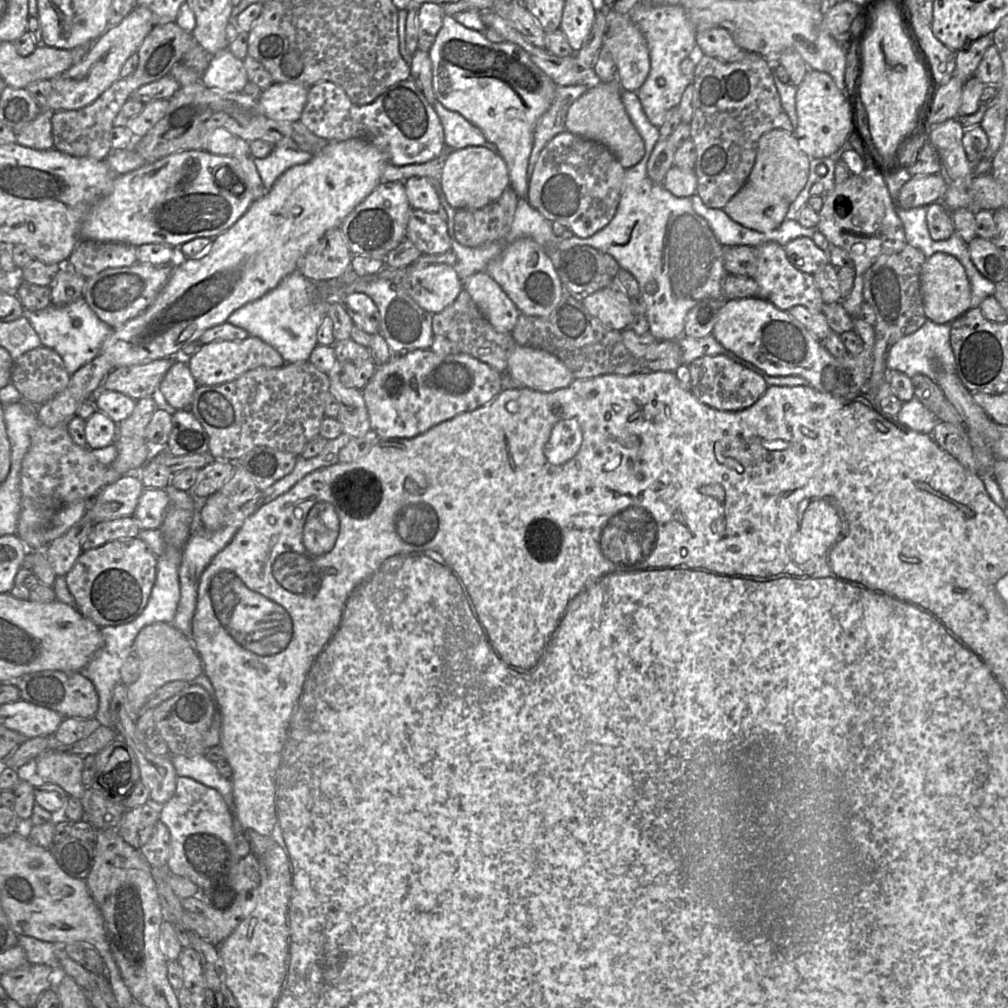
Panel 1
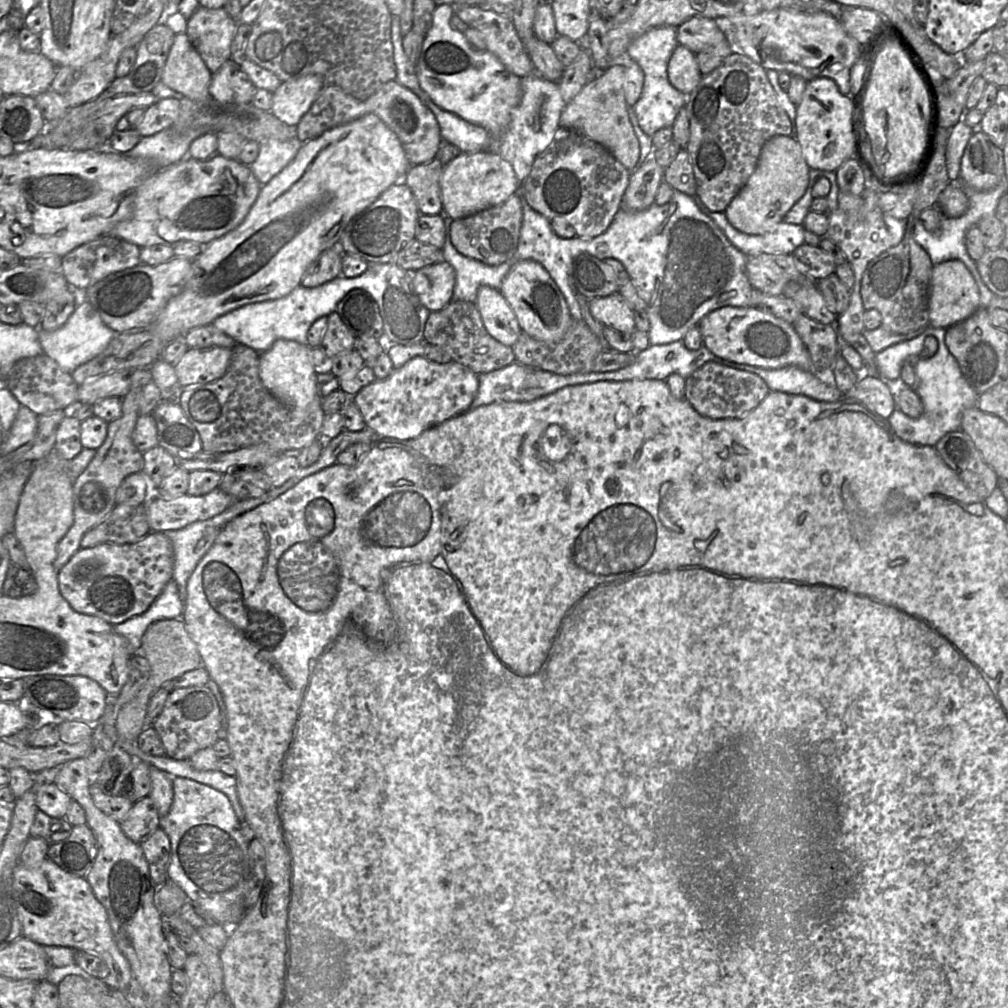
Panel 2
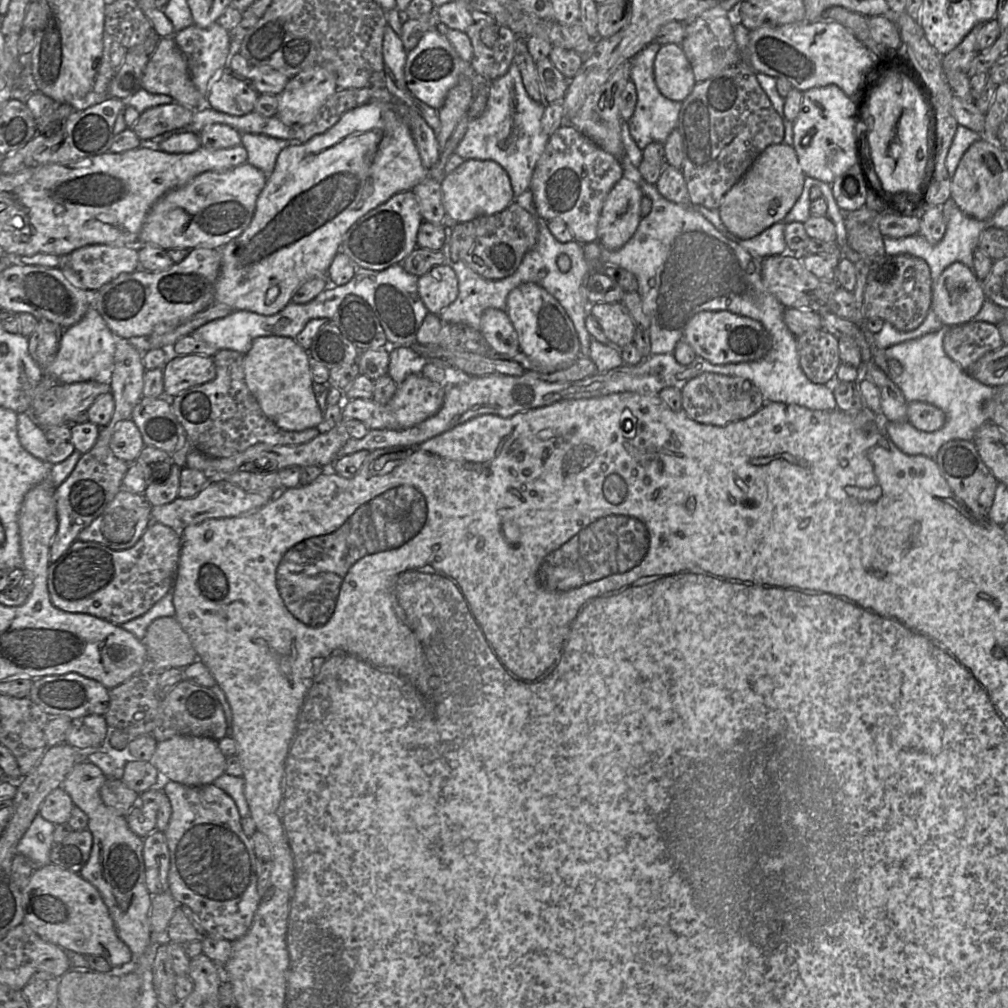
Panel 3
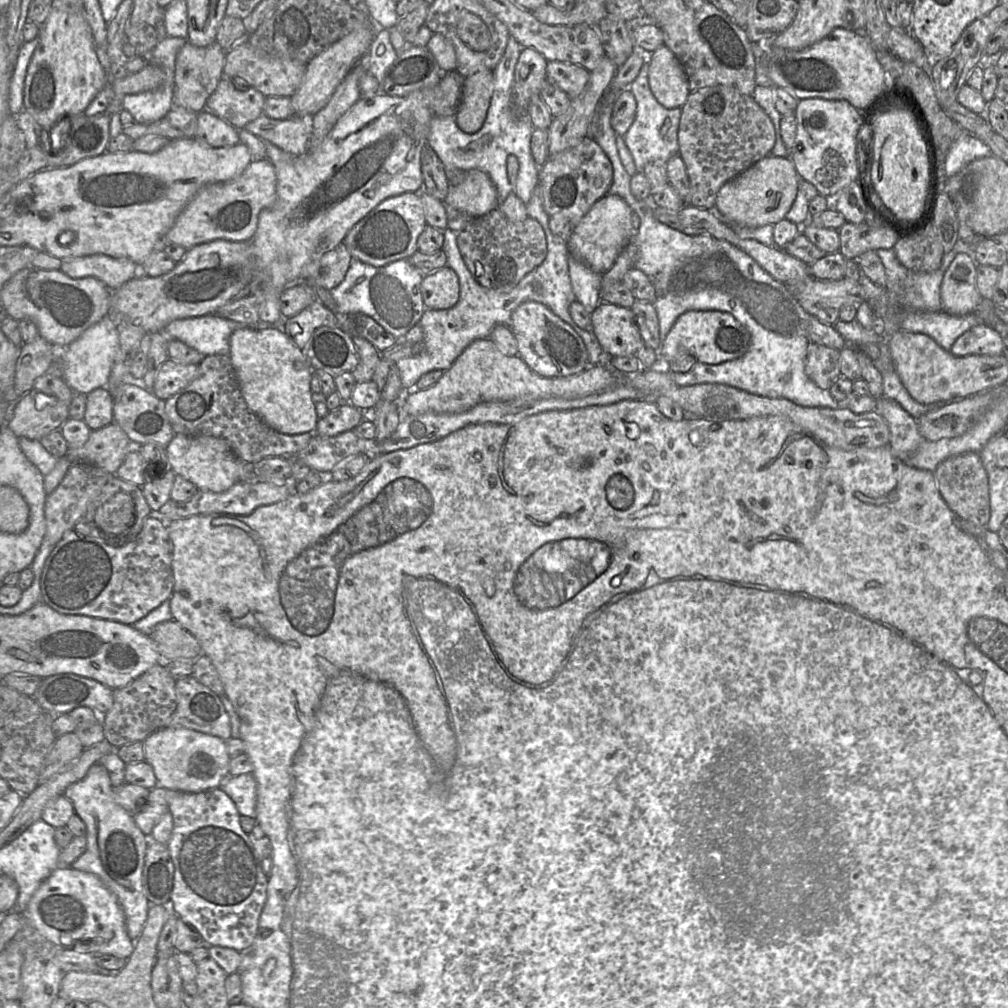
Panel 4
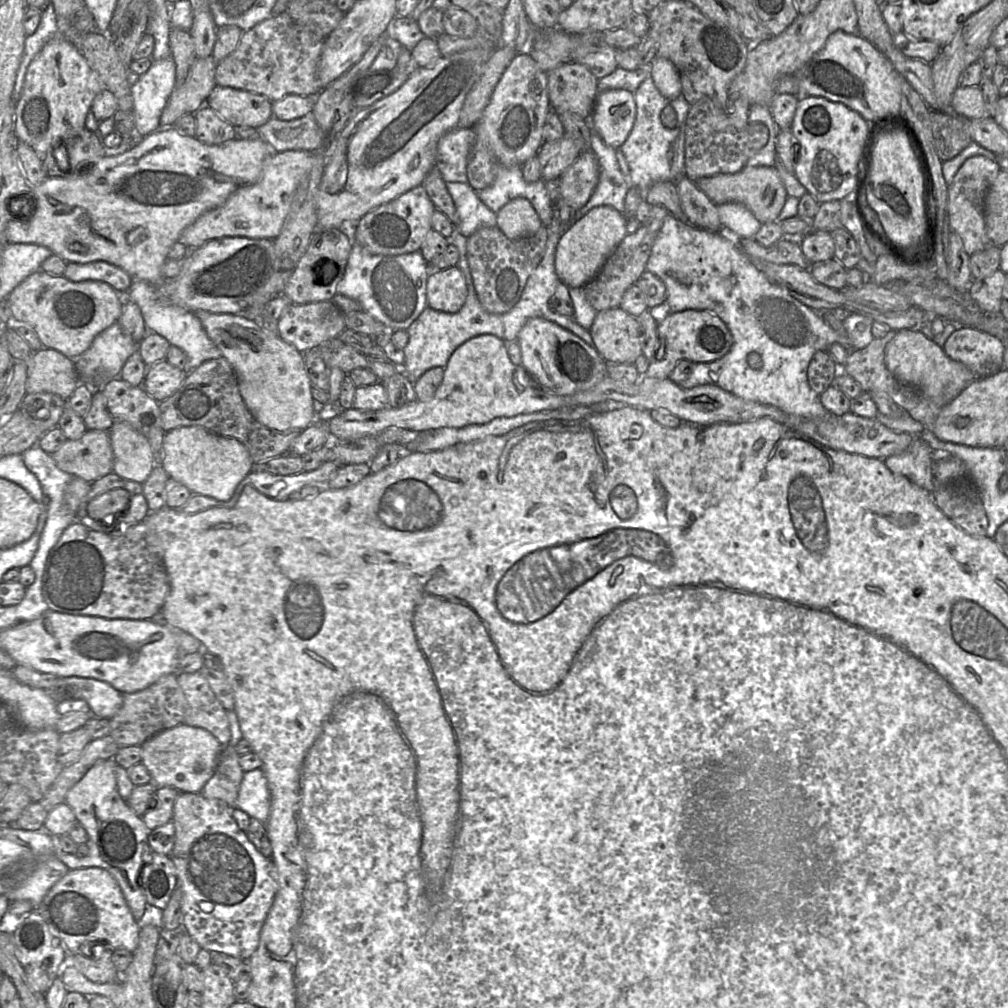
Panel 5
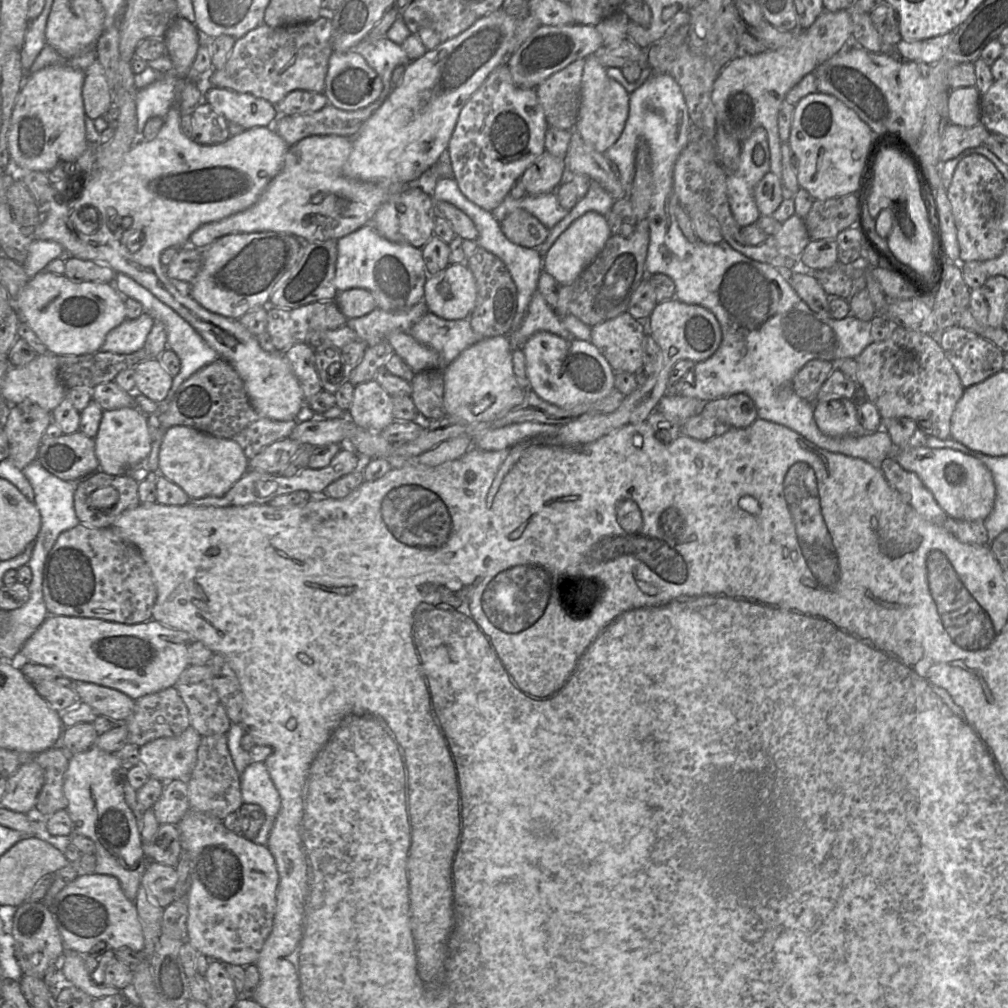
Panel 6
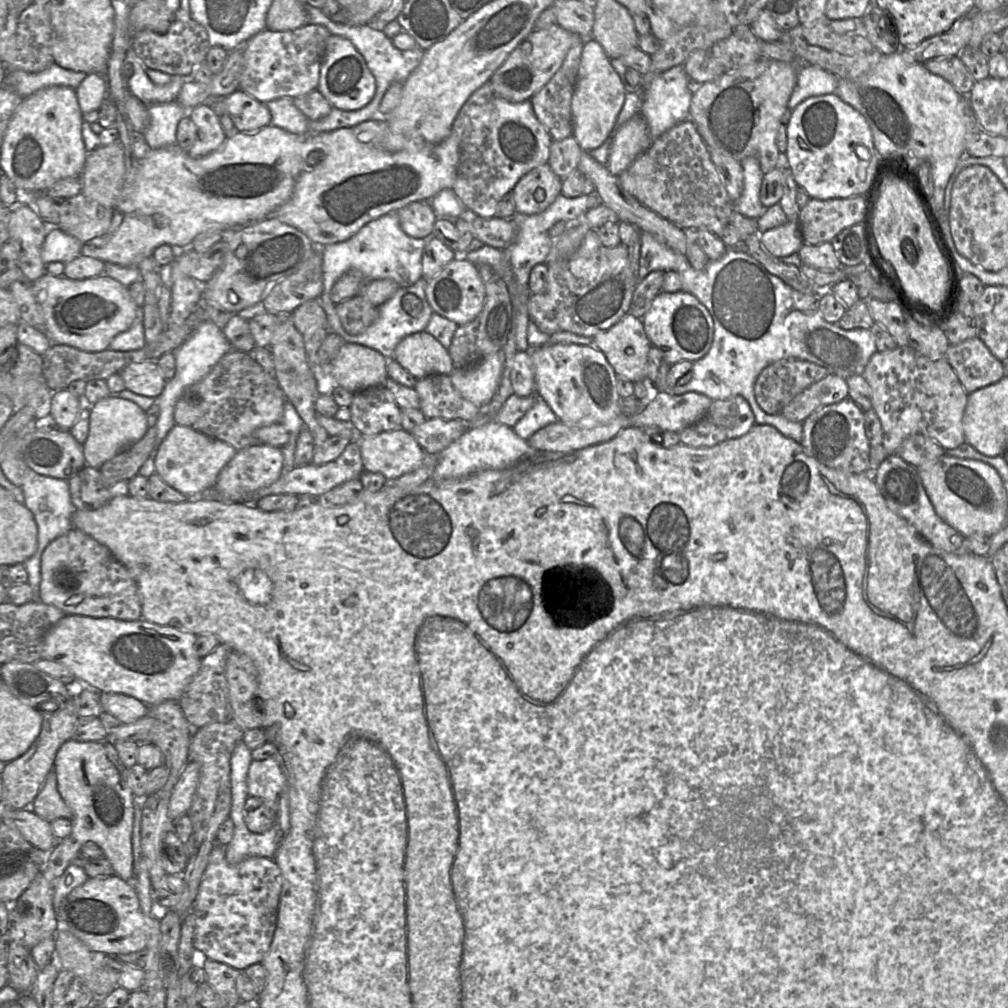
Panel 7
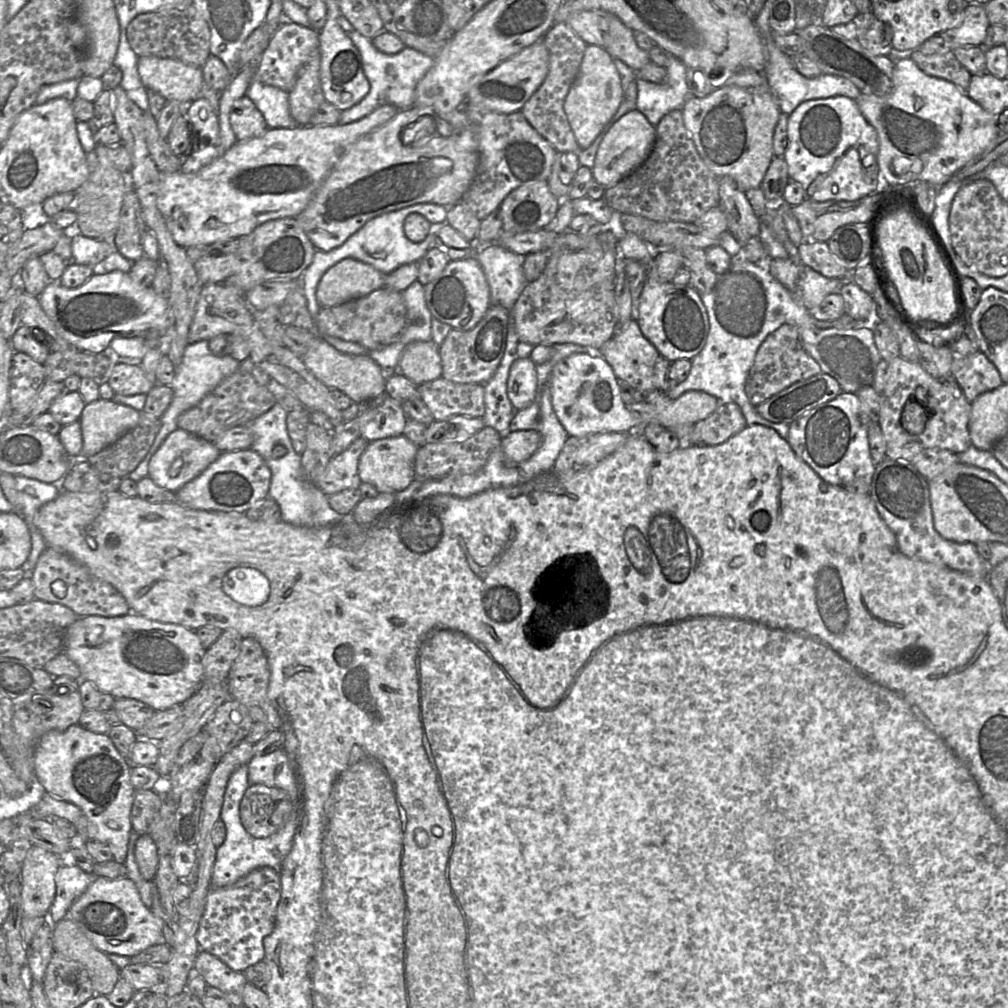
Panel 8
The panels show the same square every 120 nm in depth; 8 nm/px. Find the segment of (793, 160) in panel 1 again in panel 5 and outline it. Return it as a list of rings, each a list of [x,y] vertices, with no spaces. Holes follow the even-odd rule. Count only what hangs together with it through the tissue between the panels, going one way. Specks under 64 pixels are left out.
[[[745,166],[739,172],[716,174],[694,183],[697,183],[697,187],[718,206],[729,202],[743,204],[761,224],[776,222],[788,198],[785,186],[775,167]]]

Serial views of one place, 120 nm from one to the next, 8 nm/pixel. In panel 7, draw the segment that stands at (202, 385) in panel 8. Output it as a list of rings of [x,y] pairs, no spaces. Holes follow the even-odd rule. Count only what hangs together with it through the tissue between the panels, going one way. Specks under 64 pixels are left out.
[[[202,322],[190,337],[174,351],[176,372],[172,379],[167,380],[162,394],[157,399],[160,414],[156,423],[156,439],[149,457],[139,470],[139,475],[148,478],[155,473],[155,458],[157,452],[166,435],[176,424],[174,421],[174,410],[182,394],[188,387],[203,379],[218,361],[232,350],[233,347],[215,323]]]

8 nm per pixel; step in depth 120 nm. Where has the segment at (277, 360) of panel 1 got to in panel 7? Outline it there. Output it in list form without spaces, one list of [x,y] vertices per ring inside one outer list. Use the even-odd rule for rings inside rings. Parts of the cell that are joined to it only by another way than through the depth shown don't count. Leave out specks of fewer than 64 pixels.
[[[157,362],[131,363],[120,371],[120,375],[127,390],[155,399],[162,394],[167,382]]]

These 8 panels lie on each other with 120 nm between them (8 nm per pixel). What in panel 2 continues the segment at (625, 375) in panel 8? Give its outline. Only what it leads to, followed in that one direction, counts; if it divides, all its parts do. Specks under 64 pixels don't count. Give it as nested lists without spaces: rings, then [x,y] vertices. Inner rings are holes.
[[[619,291],[590,299],[588,309],[592,317],[603,326],[629,335],[636,329],[634,311]]]

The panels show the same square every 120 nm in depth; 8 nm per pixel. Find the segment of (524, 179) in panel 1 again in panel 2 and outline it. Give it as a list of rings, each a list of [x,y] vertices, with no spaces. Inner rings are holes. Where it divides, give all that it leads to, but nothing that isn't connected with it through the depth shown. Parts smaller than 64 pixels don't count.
[[[443,4],[437,5],[434,10],[432,24],[425,35],[416,65],[419,84],[434,104],[483,127],[492,138],[499,138],[510,122],[512,110],[520,102],[521,77],[508,71],[498,57],[488,50],[476,50],[463,32],[451,27],[454,7]]]

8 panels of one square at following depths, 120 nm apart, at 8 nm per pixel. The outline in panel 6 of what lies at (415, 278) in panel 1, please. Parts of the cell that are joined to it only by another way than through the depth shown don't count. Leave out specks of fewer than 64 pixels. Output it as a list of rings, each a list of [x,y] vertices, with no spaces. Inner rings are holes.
[[[454,263],[437,274],[430,275],[425,284],[424,301],[429,311],[446,320],[470,317],[477,299],[474,275],[466,263]]]

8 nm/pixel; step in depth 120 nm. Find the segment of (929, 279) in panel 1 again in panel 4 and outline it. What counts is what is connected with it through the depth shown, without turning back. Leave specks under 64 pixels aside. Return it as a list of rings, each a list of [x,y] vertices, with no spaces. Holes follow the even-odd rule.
[[[959,253],[955,256],[940,286],[942,311],[956,316],[975,312],[983,299],[976,286],[976,265],[972,254]]]

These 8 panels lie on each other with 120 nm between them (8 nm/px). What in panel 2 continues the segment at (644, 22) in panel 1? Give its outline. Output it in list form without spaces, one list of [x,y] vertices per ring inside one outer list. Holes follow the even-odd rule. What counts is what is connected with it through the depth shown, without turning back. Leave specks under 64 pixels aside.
[[[659,26],[635,38],[627,50],[627,56],[641,67],[644,74],[642,92],[633,109],[639,126],[650,137],[661,128],[671,127],[678,112],[688,101],[688,95],[677,90],[668,80],[668,62],[678,45],[677,27]]]

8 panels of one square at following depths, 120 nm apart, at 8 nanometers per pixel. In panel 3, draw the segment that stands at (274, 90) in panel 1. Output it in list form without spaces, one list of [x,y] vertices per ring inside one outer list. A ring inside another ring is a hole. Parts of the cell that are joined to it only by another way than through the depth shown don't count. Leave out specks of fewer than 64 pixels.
[[[321,66],[310,67],[290,78],[278,95],[276,116],[287,126],[302,126],[337,90],[335,73]]]

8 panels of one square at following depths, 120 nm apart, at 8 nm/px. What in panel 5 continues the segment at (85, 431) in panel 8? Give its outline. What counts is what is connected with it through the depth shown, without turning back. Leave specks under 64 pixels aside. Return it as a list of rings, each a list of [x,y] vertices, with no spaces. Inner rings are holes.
[[[114,421],[108,432],[114,456],[112,473],[143,484],[155,466],[147,437],[121,421]]]

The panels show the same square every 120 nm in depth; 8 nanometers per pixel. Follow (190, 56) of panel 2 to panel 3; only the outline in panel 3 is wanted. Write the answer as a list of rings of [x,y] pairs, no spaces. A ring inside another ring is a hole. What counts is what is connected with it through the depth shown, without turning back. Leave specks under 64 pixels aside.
[[[173,37],[160,39],[144,69],[141,85],[147,92],[168,95],[191,110],[200,109],[206,104],[206,96],[193,84],[186,57]]]

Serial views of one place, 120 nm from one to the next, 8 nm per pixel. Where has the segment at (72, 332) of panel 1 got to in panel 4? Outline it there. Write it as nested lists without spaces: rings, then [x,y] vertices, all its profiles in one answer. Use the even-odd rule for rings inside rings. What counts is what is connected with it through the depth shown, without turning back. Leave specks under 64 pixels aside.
[[[109,315],[86,329],[65,348],[56,348],[61,360],[61,376],[75,393],[89,394],[106,387],[118,353],[117,322]]]

